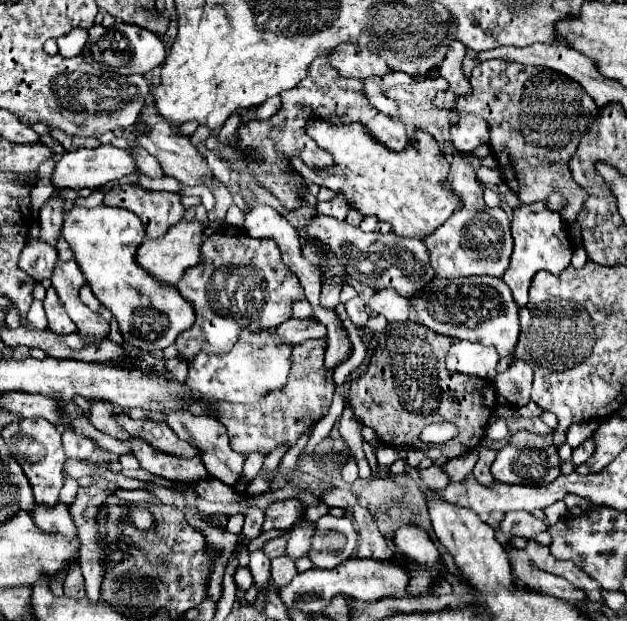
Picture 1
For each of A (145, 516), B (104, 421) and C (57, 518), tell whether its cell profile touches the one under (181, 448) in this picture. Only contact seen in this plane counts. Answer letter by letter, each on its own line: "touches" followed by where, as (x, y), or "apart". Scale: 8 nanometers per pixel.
A: apart
B: touches (120, 425)
C: apart

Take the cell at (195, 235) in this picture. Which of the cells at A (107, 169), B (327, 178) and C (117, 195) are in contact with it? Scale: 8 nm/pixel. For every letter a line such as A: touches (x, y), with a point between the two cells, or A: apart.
A: apart
B: apart
C: touches (166, 231)

